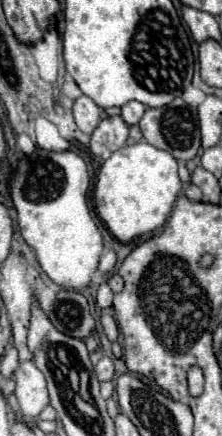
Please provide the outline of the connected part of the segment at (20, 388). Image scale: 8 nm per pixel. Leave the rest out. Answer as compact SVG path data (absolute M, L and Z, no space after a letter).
M34 361L20 363L16 373L16 399L20 403L20 409L24 417L38 417L42 409L48 405L48 389L46 389L46 379L40 373L40 369L34 365Z

